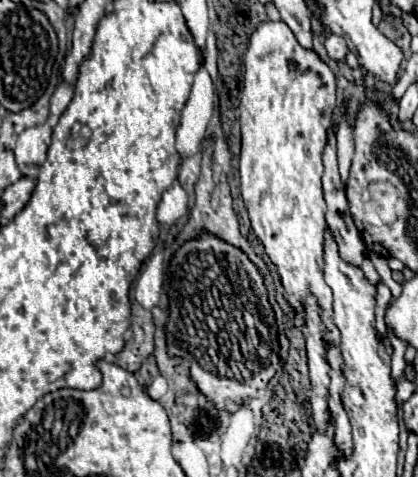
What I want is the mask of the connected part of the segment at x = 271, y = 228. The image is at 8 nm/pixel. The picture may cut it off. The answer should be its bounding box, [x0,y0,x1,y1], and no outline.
[240,22,352,458]

